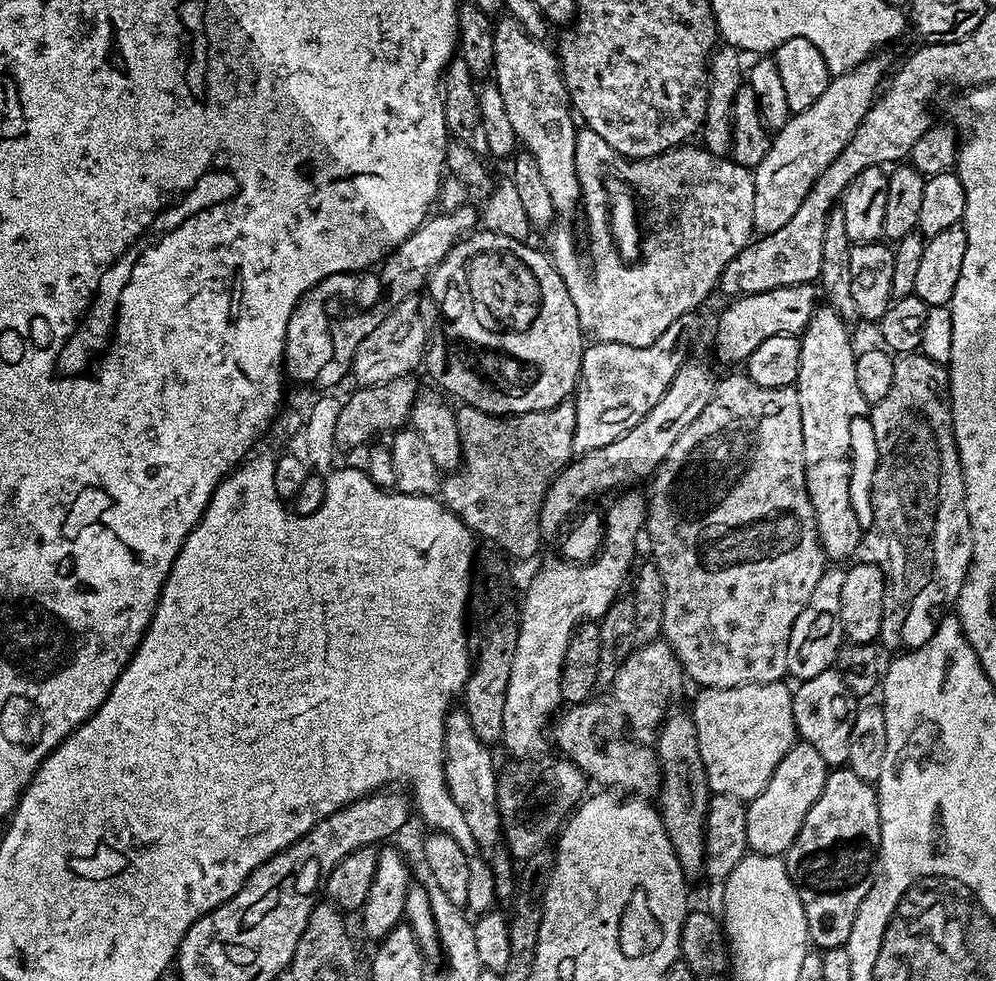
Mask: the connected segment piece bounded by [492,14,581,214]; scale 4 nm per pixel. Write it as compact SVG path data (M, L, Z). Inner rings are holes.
M510 14L501 15L499 19L495 21L492 34L492 68L496 72L494 82L502 94L506 115L514 125L517 141L531 154L534 162L538 162L538 171L546 181L550 202L554 202L557 213L577 211L581 207L580 179L576 173L578 124L570 107L564 77L560 74L557 53L553 49L551 52L544 40L526 35Z

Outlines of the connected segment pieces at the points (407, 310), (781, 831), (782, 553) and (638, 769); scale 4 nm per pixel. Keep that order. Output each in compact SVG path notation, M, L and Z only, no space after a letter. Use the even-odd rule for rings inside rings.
M415 299L407 300L398 305L398 307L388 316L378 322L378 326L371 332L366 334L366 338L362 338L362 342L358 346L358 350L352 359L352 366L350 369L351 379L356 379L355 382L362 388L373 388L379 384L385 384L391 380L397 380L400 376L408 376L416 367L421 367L422 361L426 356L426 345L430 340L430 328L423 324L422 321L416 317L416 303Z
M797 742L786 758L778 762L770 782L766 782L766 790L746 804L746 838L755 855L783 857L787 853L794 838L798 838L798 830L802 830L802 822L806 822L806 814L810 814L810 806L818 802L818 794L822 794L829 771L830 766L822 754L803 742Z
M746 374L740 376L728 376L719 381L716 385L716 393L710 402L710 406L706 406L706 410L702 410L702 414L698 414L698 418L694 418L694 422L690 422L690 426L686 426L686 430L682 430L682 438L678 438L678 442L674 442L674 446L670 446L670 454L666 454L666 458L660 463L654 475L651 477L652 497L647 497L648 514L646 517L646 540L652 543L651 559L658 566L658 570L662 574L662 582L666 586L666 602L664 603L664 630L663 639L667 640L668 645L674 650L676 657L680 659L684 670L684 675L689 681L692 680L696 686L700 688L737 688L743 684L769 684L770 682L781 682L789 675L787 670L787 647L790 644L791 628L794 626L795 619L798 618L803 608L810 602L814 586L818 580L826 575L826 557L824 547L820 544L818 538L818 530L816 529L816 519L814 518L814 506L808 497L806 490L806 474L804 473L804 447L802 446L802 410L798 402L798 394L795 387L790 388L767 388L766 386L758 386Z
M596 703L567 705L555 717L550 732L555 747L557 744L567 759L583 768L591 779L593 776L601 789L631 794L636 798L651 797L651 792L653 795L660 786L660 763L656 761L655 751L647 743L637 742L624 733L626 721L619 707L607 708Z

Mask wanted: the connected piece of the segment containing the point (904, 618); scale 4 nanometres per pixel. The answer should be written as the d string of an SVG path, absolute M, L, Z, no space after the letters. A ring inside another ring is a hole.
M917 350L914 352L906 352L897 355L893 359L892 365L894 366L894 382L890 382L890 390L886 390L886 398L875 401L870 408L870 417L872 416L872 440L876 443L876 452L880 457L876 460L876 469L872 472L872 524L876 527L876 536L881 540L882 543L888 547L888 564L886 563L886 595L884 598L884 613L882 614L882 626L880 627L880 639L879 643L883 645L885 649L888 648L900 648L904 650L911 650L914 648L921 648L928 639L934 634L936 625L938 623L938 615L936 616L936 611L939 608L944 608L947 606L955 605L956 600L960 596L960 591L962 590L962 582L966 578L968 573L968 567L972 561L972 523L968 517L968 507L964 501L964 475L962 474L962 466L960 465L960 455L956 449L956 439L954 438L954 430L952 429L952 401L948 398L948 370L947 367L938 362L934 362L930 358L926 358L924 353Z

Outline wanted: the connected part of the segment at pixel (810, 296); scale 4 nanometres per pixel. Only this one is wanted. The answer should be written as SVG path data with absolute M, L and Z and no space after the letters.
M815 283L795 284L794 286L780 286L765 292L749 292L731 301L732 305L716 320L716 333L712 336L712 344L716 347L716 356L724 364L743 365L766 342L766 338L774 338L778 334L800 336L804 327L810 322L818 307L818 288Z

